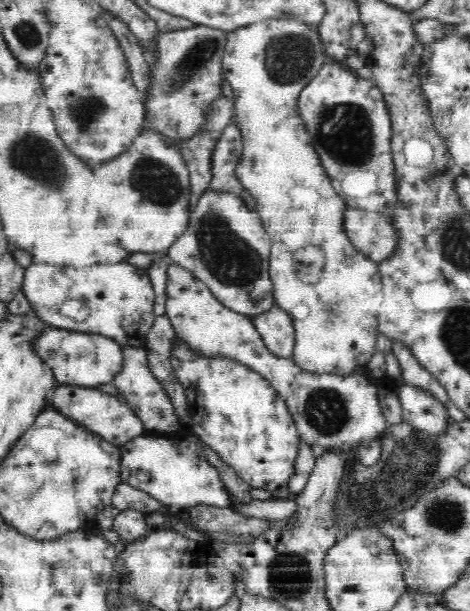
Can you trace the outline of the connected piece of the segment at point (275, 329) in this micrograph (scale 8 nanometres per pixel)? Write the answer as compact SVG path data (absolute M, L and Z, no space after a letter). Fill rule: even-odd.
M274 303L268 311L251 318L266 346L279 357L291 358L296 344L294 318Z

